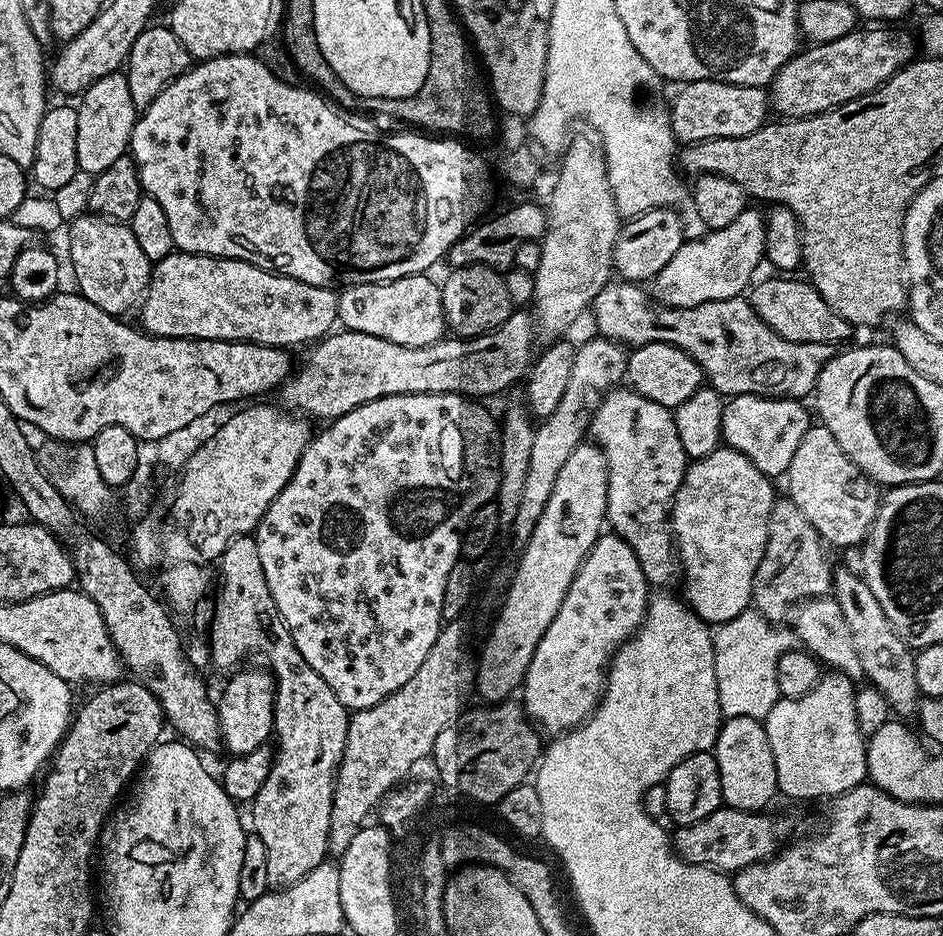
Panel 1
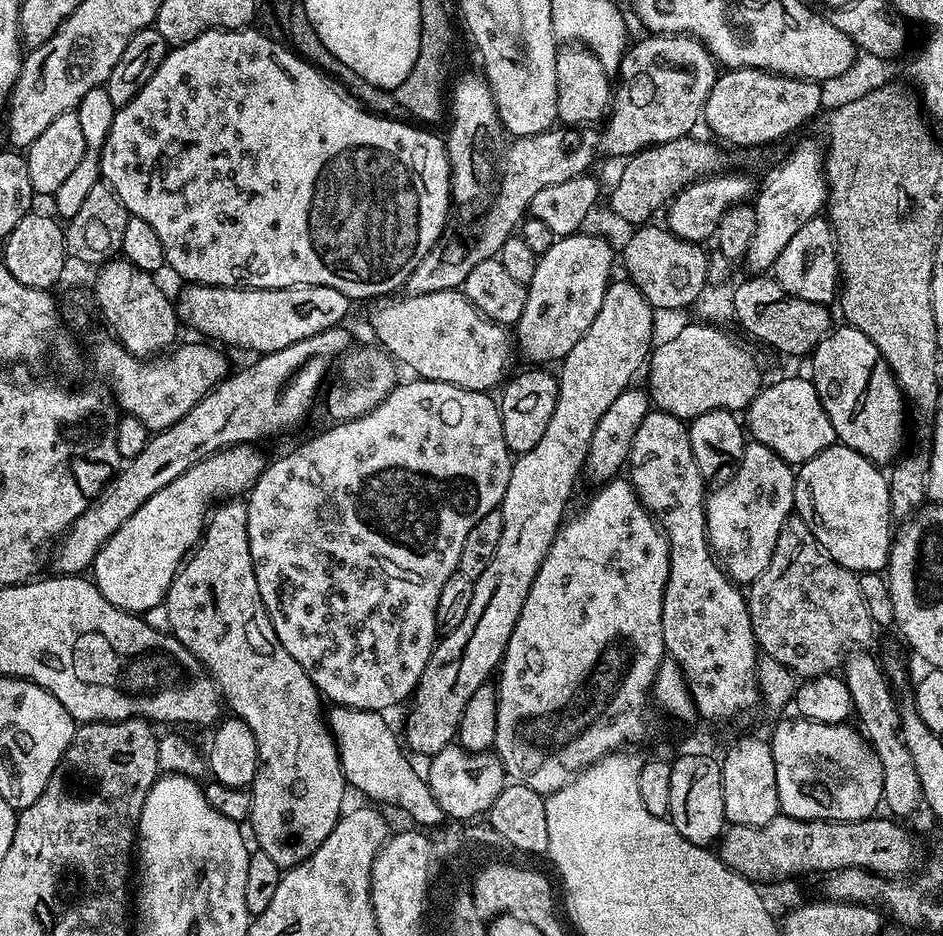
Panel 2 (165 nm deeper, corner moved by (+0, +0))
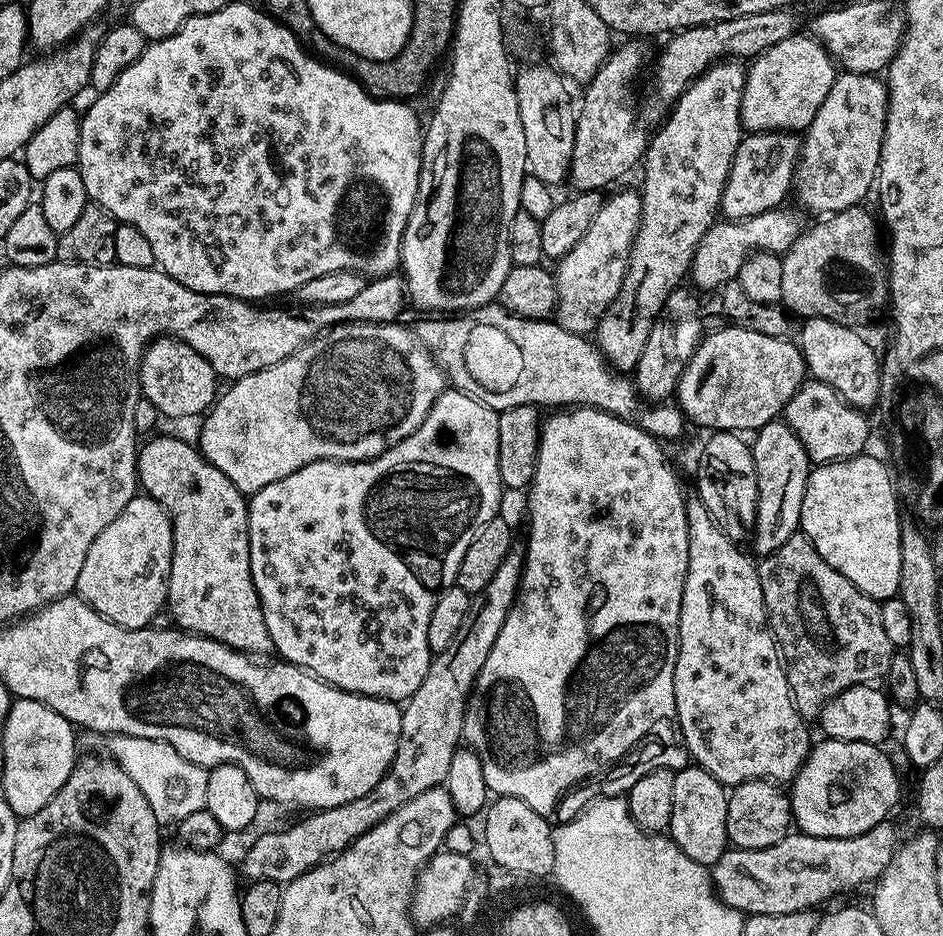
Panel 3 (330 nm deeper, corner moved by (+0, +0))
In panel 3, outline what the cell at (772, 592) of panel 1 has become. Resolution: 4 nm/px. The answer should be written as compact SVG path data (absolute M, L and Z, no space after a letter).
M797 530L758 564L768 626L788 669L796 709L805 718L819 717L842 690L872 684L888 672L894 647L882 627L880 604L858 590Z

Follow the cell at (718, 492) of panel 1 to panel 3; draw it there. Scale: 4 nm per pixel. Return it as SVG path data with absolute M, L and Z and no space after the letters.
M777 418L759 428L754 439L750 447L760 491L754 541L756 540L756 548L760 551L759 555L765 557L778 550L778 546L782 546L782 542L786 542L786 538L793 536L799 529L810 461L798 434L794 434L794 430L790 430L790 426L785 424L783 419Z

